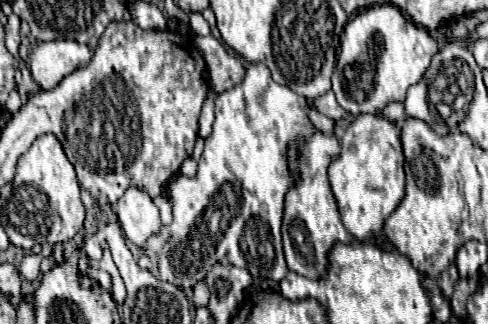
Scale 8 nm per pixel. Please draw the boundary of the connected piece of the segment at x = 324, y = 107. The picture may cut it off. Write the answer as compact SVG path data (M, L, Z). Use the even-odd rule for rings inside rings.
M332 90L326 92L322 97L316 97L312 103L314 103L314 107L316 107L320 113L332 117L334 121L340 121L340 119L348 117L348 111L338 105L338 101L336 101Z

